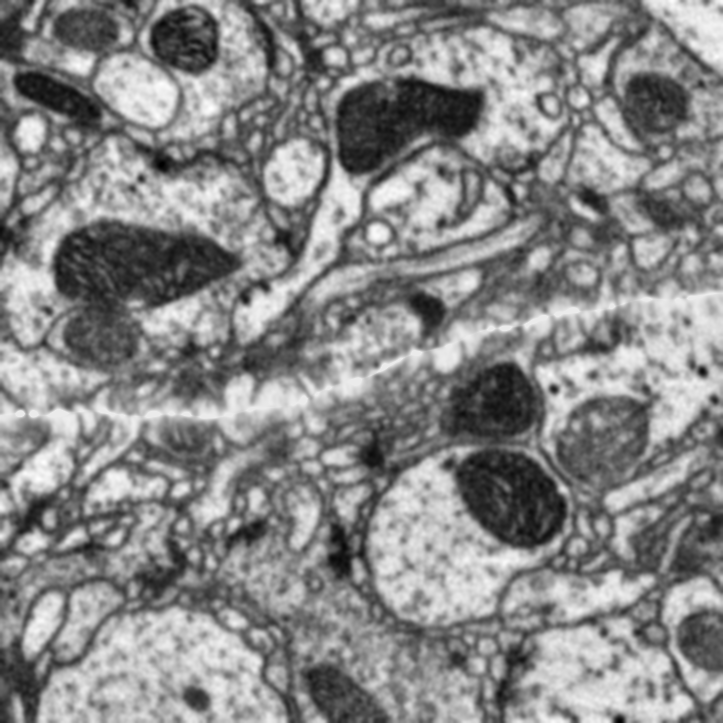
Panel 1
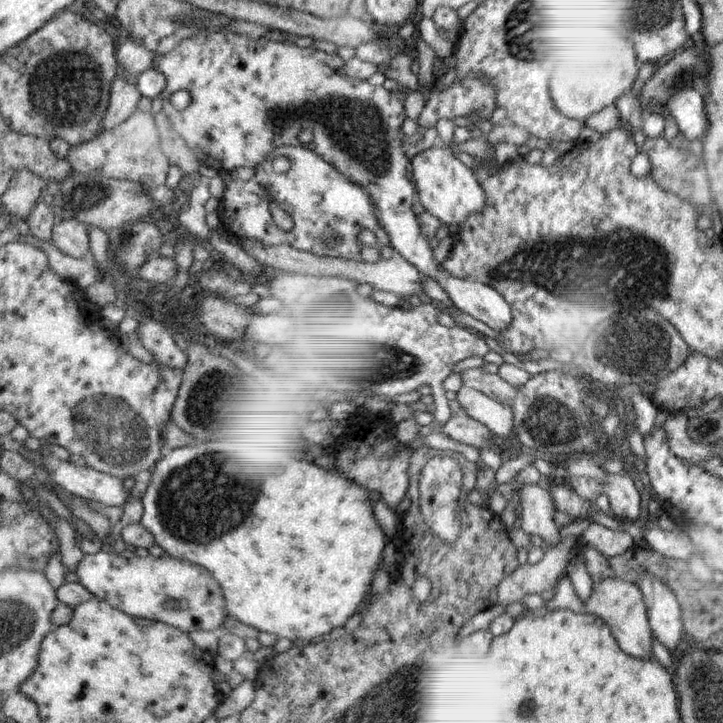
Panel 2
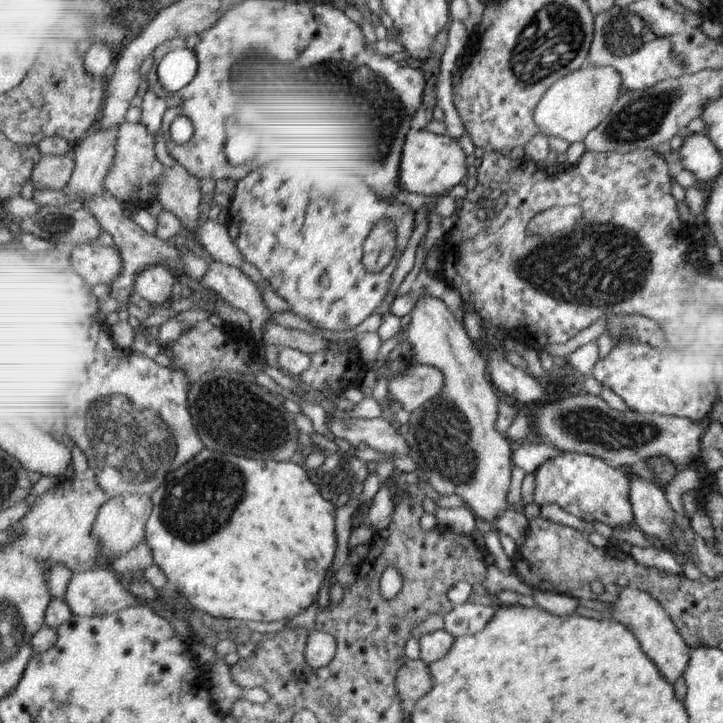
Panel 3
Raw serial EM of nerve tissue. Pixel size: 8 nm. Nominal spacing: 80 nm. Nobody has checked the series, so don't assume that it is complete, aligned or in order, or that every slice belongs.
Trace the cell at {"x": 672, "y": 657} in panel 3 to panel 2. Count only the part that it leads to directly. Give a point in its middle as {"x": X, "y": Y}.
{"x": 622, "y": 605}

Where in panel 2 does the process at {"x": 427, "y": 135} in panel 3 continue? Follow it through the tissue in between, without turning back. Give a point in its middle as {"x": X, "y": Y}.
{"x": 450, "y": 191}

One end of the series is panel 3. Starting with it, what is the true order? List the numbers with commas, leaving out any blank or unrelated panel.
3, 1, 2

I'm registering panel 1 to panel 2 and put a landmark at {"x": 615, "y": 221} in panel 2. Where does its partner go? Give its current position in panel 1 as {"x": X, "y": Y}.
{"x": 111, "y": 221}

